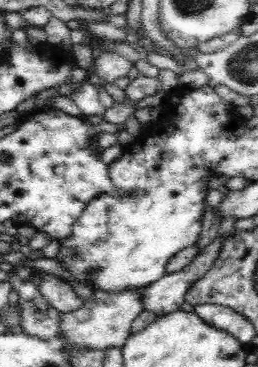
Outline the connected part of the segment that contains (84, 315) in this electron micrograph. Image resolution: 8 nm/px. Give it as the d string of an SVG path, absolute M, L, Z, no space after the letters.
M125 288L121 292L103 292L93 289L92 298L73 312L61 313L59 330L69 349L119 349L132 335L131 322L143 308L144 288Z

